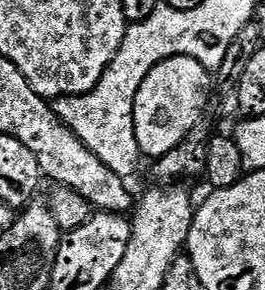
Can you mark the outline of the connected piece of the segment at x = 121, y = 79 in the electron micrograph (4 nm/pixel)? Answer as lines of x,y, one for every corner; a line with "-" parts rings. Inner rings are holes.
130,68
130,72
114,72
114,76
104,73
100,82
85,96
68,96
53,101
55,116
71,128
80,138
80,142
108,170
118,176
130,178
138,168
140,153
136,134
134,133
134,99
138,93
138,72

